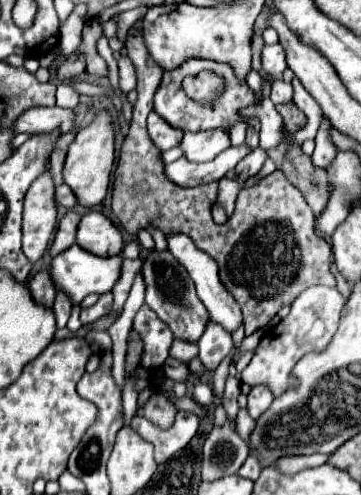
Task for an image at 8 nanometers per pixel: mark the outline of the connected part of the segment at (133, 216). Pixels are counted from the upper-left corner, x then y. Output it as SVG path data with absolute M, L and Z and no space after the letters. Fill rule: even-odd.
M142 22L128 32L126 50L136 68L138 100L134 104L130 132L122 144L114 174L112 212L132 240L136 240L138 232L148 226L154 226L166 236L168 232L186 232L186 236L190 236L200 250L208 252L208 256L218 262L220 282L242 308L246 336L268 326L278 310L286 304L292 304L292 300L296 300L304 288L316 284L336 286L336 278L330 272L332 248L326 240L314 234L316 218L312 208L308 208L304 196L286 180L280 170L272 172L256 186L242 190L234 216L222 226L218 226L210 216L218 182L180 188L164 176L162 152L154 148L146 130L146 118L152 110L152 96L160 86L160 76L164 70L152 62L144 48Z

